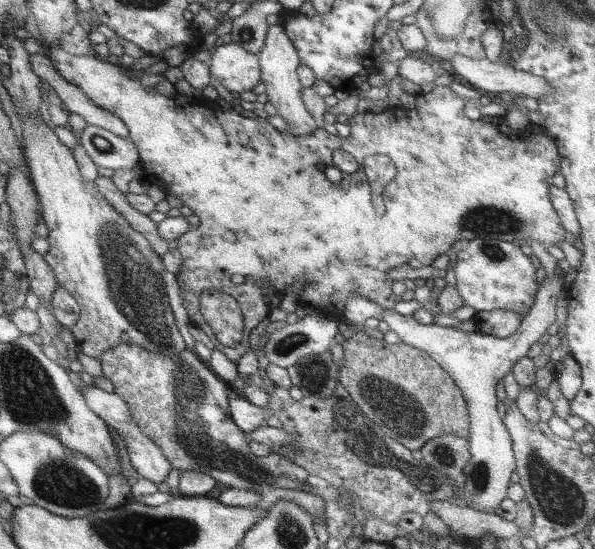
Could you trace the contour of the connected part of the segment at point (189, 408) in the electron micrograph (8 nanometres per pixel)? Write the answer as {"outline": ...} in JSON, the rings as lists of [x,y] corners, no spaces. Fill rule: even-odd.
{"outline":[[[124,342],[110,350],[104,350],[104,354],[100,354],[98,360],[102,366],[104,378],[114,386],[114,394],[120,396],[124,404],[128,406],[132,424],[136,424],[140,432],[162,450],[172,470],[208,474],[214,480],[220,480],[222,484],[230,488],[258,490],[260,494],[268,492],[268,484],[272,484],[278,476],[286,476],[294,482],[302,482],[308,478],[304,468],[292,464],[290,460],[284,460],[278,454],[258,458],[248,450],[246,434],[236,424],[230,422],[228,400],[232,396],[232,388],[222,378],[218,378],[210,370],[210,366],[204,360],[200,360],[192,350],[184,348],[182,352],[174,356],[166,356],[162,352],[146,350],[140,344]]]}

